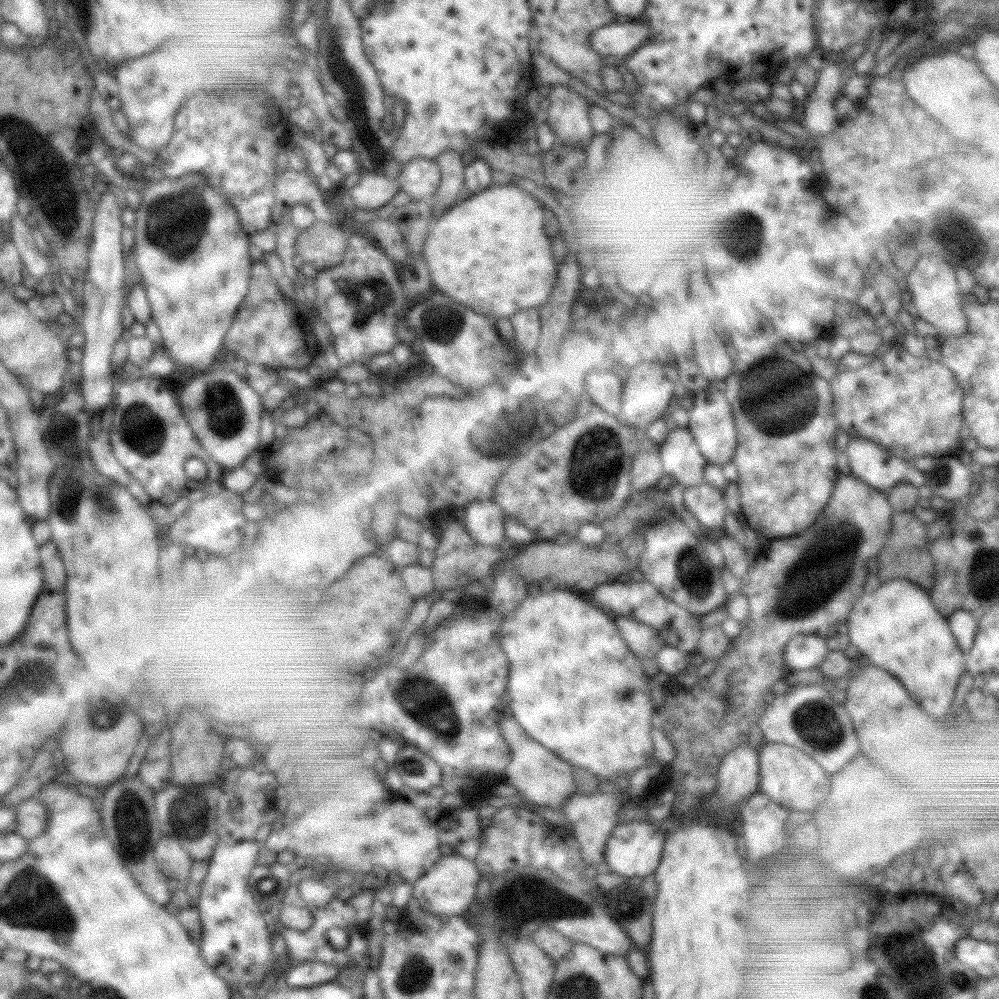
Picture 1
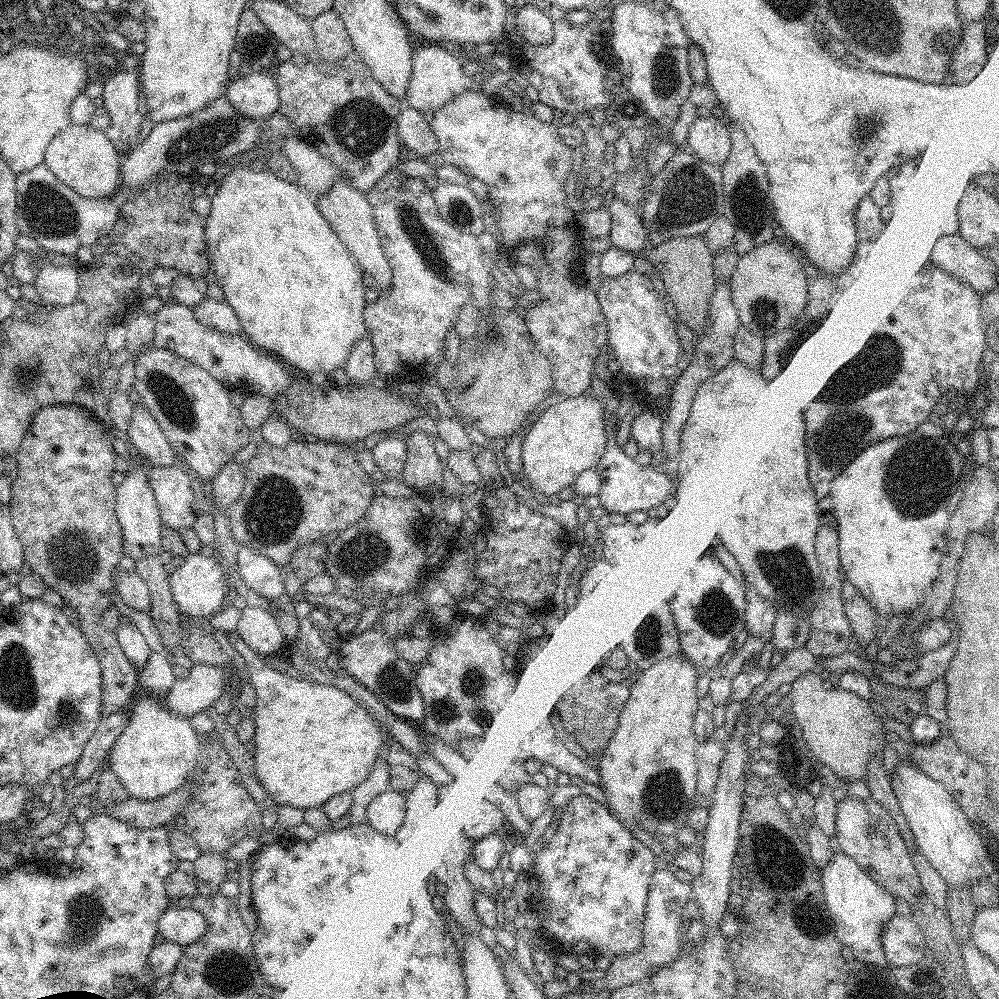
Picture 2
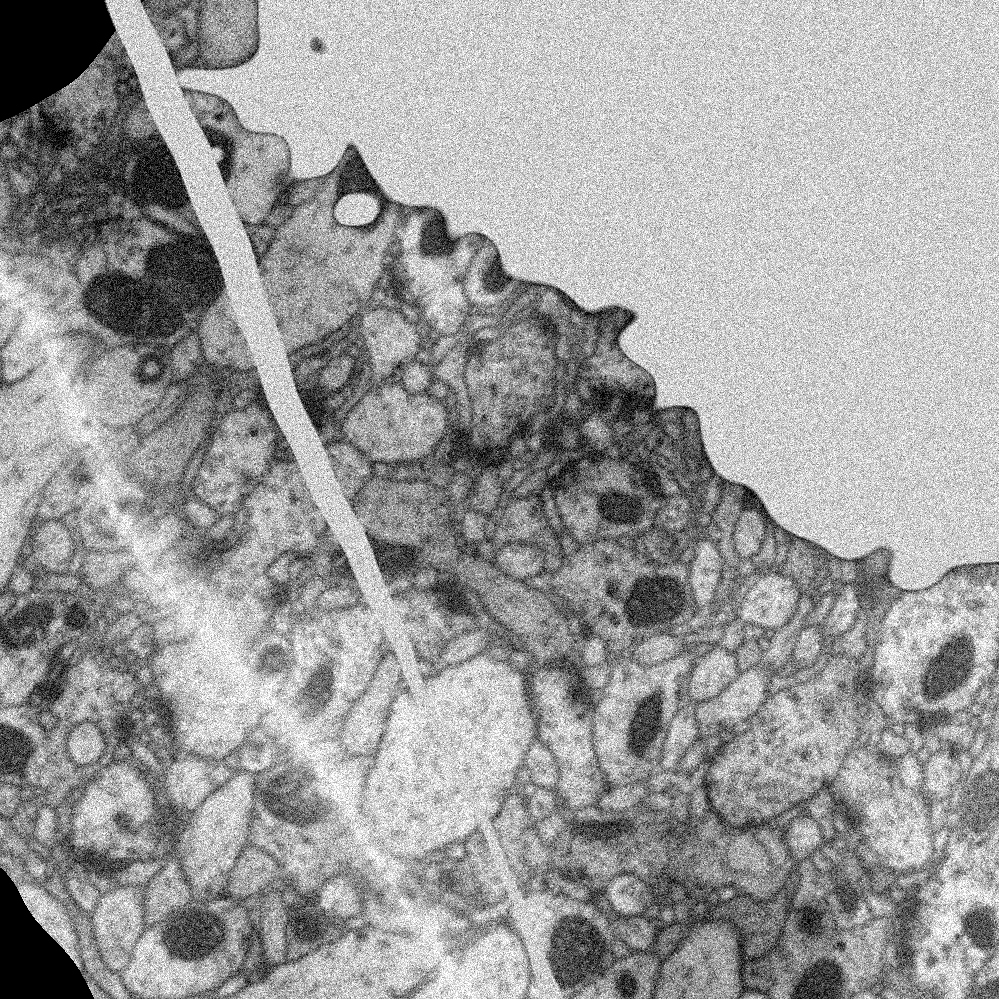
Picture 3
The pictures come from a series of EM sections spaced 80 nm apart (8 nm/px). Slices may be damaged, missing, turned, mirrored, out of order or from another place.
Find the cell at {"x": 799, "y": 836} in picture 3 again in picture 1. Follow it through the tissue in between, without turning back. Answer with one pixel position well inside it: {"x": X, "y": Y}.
{"x": 868, "y": 462}

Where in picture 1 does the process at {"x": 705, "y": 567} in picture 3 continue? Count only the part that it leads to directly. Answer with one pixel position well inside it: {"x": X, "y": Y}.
{"x": 605, "y": 390}

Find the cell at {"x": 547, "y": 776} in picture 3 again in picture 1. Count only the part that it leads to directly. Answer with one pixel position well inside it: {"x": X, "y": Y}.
{"x": 643, "y": 641}

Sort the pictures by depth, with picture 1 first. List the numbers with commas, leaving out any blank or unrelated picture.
1, 2, 3

